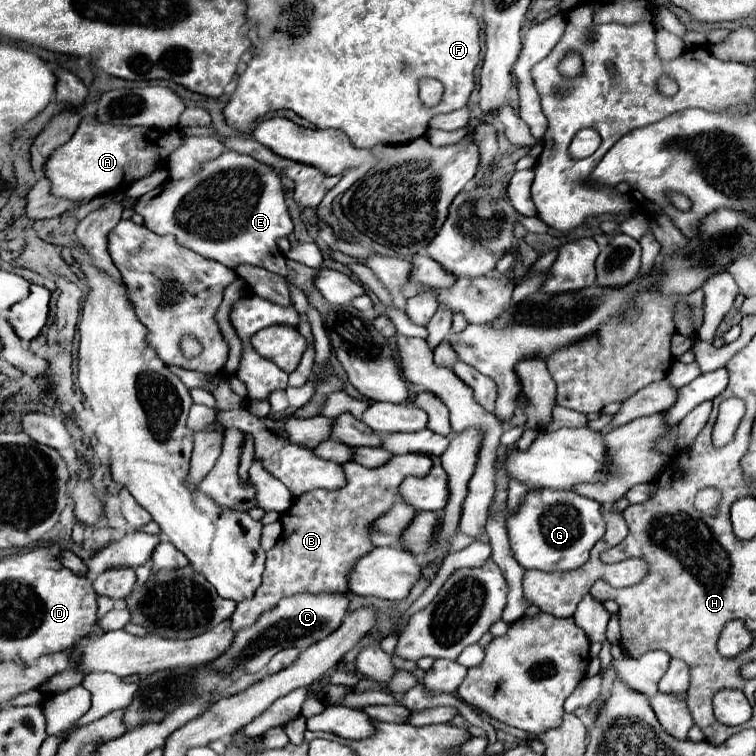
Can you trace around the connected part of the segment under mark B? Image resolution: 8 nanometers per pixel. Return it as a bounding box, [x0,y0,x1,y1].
[231,453,431,631]

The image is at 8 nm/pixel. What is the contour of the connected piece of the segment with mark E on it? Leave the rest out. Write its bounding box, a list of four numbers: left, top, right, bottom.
[135,151,293,275]

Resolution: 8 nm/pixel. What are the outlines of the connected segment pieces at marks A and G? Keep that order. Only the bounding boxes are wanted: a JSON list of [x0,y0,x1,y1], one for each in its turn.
[[43,115,183,201],[507,489,605,571]]

